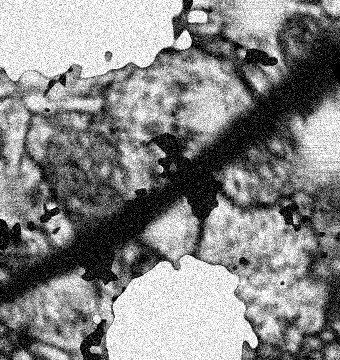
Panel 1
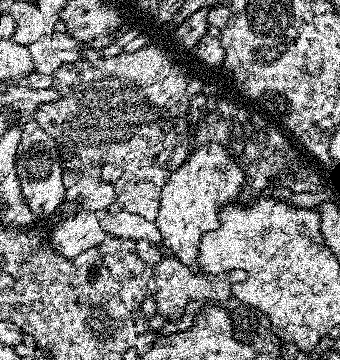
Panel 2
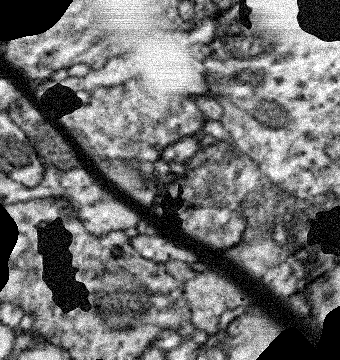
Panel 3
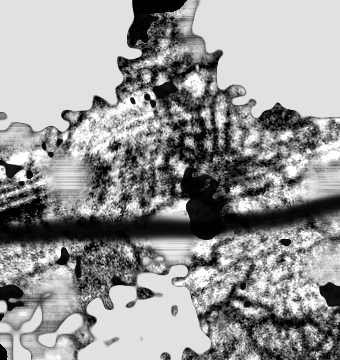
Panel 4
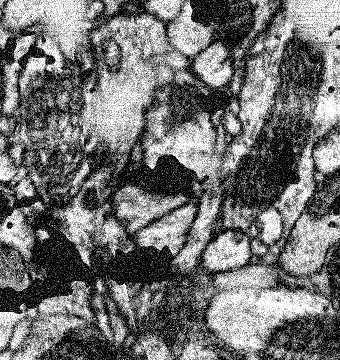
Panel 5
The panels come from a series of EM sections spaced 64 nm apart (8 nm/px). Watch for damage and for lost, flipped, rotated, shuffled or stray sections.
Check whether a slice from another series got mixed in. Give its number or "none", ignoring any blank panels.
5

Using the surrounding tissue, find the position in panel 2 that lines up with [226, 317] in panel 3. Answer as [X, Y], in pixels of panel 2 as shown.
[192, 306]

